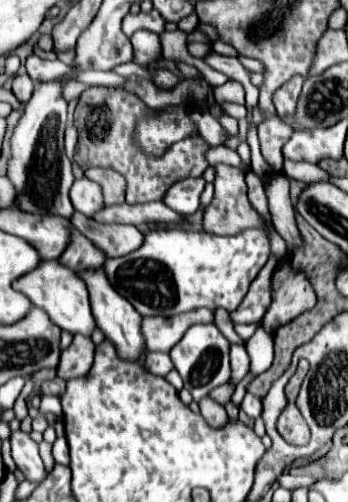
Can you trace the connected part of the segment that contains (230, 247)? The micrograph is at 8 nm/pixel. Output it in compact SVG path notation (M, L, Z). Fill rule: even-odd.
M254 172L246 174L248 198L252 208L264 220L264 228L246 228L236 236L216 236L208 232L186 232L182 228L158 226L144 234L138 250L122 258L106 258L104 272L110 284L122 294L142 316L176 316L194 308L226 308L234 312L250 282L266 264L270 254L268 230L272 226L264 180Z

